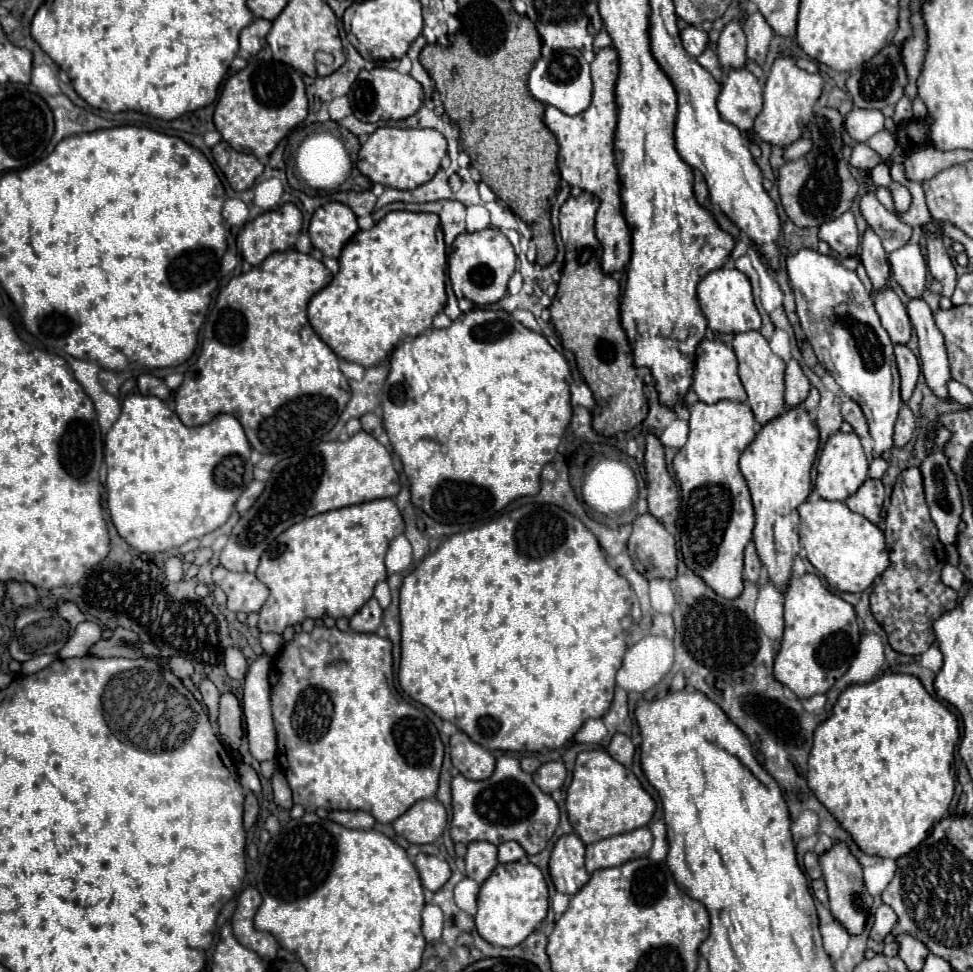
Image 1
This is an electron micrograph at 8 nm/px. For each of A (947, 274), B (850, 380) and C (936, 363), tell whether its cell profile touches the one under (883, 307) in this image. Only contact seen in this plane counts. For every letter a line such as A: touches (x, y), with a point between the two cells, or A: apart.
A: apart
B: touches (880, 320)
C: touches (909, 317)

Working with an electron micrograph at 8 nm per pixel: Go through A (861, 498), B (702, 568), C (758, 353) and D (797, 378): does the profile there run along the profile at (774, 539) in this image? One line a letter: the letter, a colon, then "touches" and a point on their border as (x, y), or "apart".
A: apart
B: touches (747, 484)
C: touches (775, 417)
D: touches (794, 406)

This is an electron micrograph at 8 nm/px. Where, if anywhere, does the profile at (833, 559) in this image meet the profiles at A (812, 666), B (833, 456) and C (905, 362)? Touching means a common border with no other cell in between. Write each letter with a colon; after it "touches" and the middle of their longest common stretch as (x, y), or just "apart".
A: touches (823, 581)
B: touches (826, 498)
C: apart

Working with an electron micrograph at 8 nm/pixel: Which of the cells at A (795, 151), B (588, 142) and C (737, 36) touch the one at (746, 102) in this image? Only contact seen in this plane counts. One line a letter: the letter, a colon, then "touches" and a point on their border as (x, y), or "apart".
A: apart
B: apart
C: touches (734, 67)

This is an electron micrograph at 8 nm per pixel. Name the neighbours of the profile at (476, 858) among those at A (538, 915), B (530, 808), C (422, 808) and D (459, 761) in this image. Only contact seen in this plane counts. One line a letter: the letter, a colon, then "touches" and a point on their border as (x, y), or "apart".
A: touches (490, 874)
B: touches (483, 840)
C: apart
D: apart

